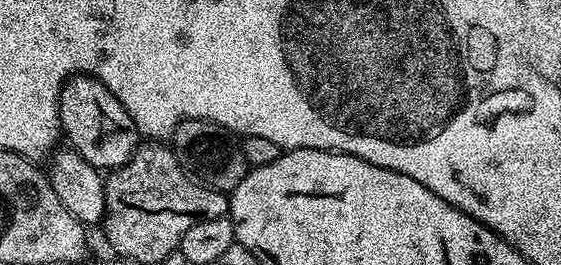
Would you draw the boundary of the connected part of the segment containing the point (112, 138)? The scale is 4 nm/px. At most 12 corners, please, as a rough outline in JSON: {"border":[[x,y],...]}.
{"border":[[72,75],[59,126],[100,169],[124,167],[141,139],[100,79]]}

